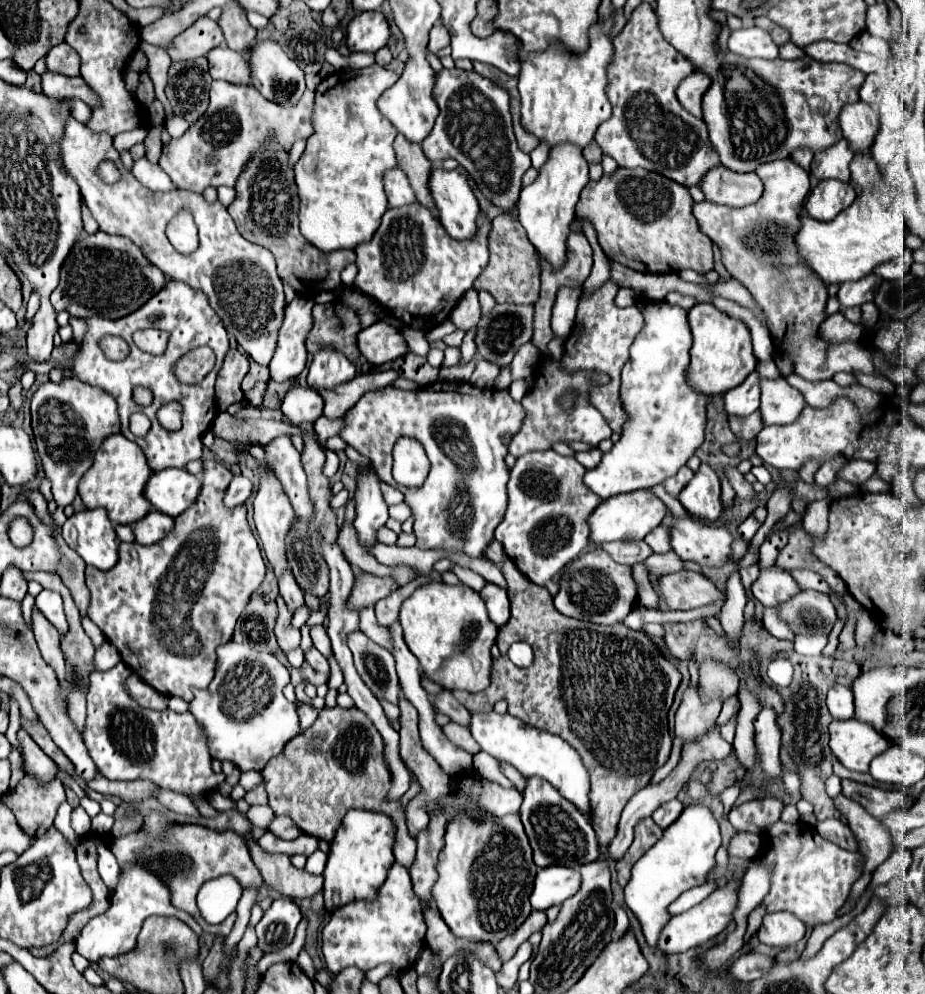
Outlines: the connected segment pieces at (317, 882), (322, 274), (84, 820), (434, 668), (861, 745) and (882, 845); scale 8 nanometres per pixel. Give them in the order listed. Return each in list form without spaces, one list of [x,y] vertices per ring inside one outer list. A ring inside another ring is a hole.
[[[248,841],[252,859],[256,867],[262,873],[262,879],[268,887],[276,889],[278,893],[292,897],[292,899],[304,899],[312,897],[322,889],[322,877],[310,875],[306,869],[296,869],[290,863],[288,855],[270,855],[258,847],[256,841]]]
[[[274,141],[268,149],[260,151],[238,177],[236,199],[228,207],[228,213],[242,237],[266,247],[276,257],[278,275],[302,295],[308,293],[312,281],[316,282],[316,293],[338,289],[342,285],[340,271],[346,267],[346,263],[356,259],[352,249],[324,253],[302,237],[298,229],[298,193],[294,187],[294,169],[288,167],[288,153],[280,151]]]
[[[82,807],[72,809],[72,829],[76,831],[76,835],[84,835],[90,831],[90,817]]]
[[[442,581],[422,585],[402,603],[400,623],[408,649],[416,655],[430,681],[446,689],[464,689],[470,693],[484,691],[490,685],[490,647],[496,643],[498,627],[488,617],[486,605],[476,591]],[[478,639],[480,643],[476,645]]]
[[[858,719],[832,721],[828,745],[846,769],[860,773],[868,773],[870,761],[890,747],[886,737]]]
[[[842,793],[834,799],[834,803],[836,809],[848,819],[848,825],[852,827],[860,843],[860,853],[864,855],[864,873],[874,871],[894,851],[890,831],[878,819],[874,819],[862,805],[844,797]]]

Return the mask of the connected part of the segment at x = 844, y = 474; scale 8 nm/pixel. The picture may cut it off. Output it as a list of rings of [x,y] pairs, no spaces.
[[[858,459],[858,461],[848,461],[848,463],[838,471],[838,475],[840,475],[842,479],[846,479],[846,481],[850,481],[850,483],[854,483],[854,485],[860,487],[860,485],[864,485],[864,483],[872,477],[874,471],[876,471],[876,463]]]

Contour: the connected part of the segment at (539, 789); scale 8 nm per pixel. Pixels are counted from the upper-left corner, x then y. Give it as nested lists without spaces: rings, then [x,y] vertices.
[[[528,779],[520,815],[526,827],[526,835],[530,839],[530,847],[534,851],[534,863],[538,867],[564,865],[578,869],[590,861],[596,861],[602,855],[592,823],[584,815],[578,815],[578,811],[570,807],[570,801],[562,799],[558,791],[550,789],[544,779]]]

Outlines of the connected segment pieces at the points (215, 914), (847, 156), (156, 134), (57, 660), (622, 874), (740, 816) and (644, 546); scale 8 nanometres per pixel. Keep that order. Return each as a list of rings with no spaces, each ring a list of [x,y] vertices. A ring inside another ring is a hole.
[[[232,875],[210,879],[197,894],[197,906],[207,923],[222,923],[238,905],[242,885]]]
[[[842,139],[836,145],[832,145],[826,151],[814,153],[812,169],[810,173],[816,179],[838,179],[838,181],[850,181],[850,161],[854,153],[848,149],[848,143]]]
[[[162,125],[158,127],[150,127],[148,131],[148,137],[144,141],[144,147],[146,147],[146,159],[150,163],[158,163],[160,159],[160,151],[162,151],[162,141],[160,141],[160,133],[162,133]]]
[[[38,611],[32,613],[32,629],[34,629],[36,643],[42,651],[42,657],[46,659],[46,663],[50,663],[50,667],[54,667],[58,679],[64,679],[66,669],[64,669],[64,655],[60,651],[60,633]]]
[[[646,817],[642,819],[638,825],[636,825],[636,839],[634,843],[630,845],[630,849],[626,851],[626,855],[622,859],[618,859],[616,863],[616,871],[618,871],[618,881],[620,885],[624,887],[630,879],[630,869],[632,865],[662,837],[662,829],[652,821],[652,817]]]
[[[766,797],[762,801],[750,801],[732,807],[728,813],[728,821],[736,831],[754,831],[762,833],[770,823],[778,821],[778,811],[782,813],[784,803],[778,797]]]
[[[612,541],[612,543],[602,543],[602,549],[612,555],[612,559],[616,563],[622,565],[636,565],[636,563],[644,563],[654,551],[648,547],[648,543],[644,541]]]

